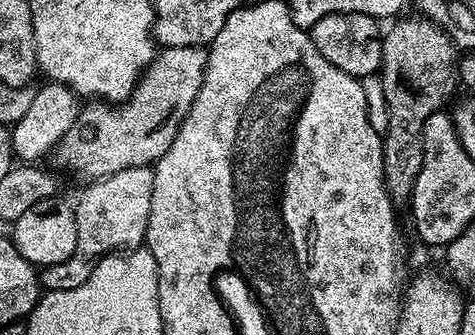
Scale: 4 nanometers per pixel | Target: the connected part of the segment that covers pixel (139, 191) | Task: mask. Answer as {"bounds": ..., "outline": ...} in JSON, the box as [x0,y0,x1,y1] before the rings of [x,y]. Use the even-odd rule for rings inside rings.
{"bounds":[39,166,153,291],"outline":[[[135,166],[123,169],[122,172],[114,173],[110,177],[95,179],[75,201],[75,223],[78,226],[78,244],[74,252],[66,260],[58,264],[43,267],[39,271],[40,285],[45,291],[70,291],[78,288],[89,279],[97,262],[101,258],[111,255],[117,250],[139,249],[144,243],[146,228],[149,224],[150,196],[153,194],[153,169],[147,166]]]}

